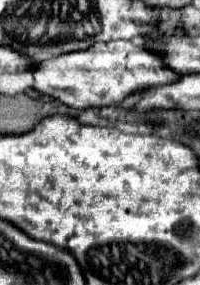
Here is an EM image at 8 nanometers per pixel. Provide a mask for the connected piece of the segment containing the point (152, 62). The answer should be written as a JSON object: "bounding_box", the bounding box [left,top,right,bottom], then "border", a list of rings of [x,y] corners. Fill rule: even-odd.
{"bounding_box":[33,41,177,109],"border":[[[109,41],[95,43],[85,51],[67,53],[61,57],[45,59],[33,63],[33,91],[59,99],[61,103],[73,109],[97,109],[105,105],[117,105],[123,99],[135,95],[139,89],[149,85],[163,85],[169,81],[177,81],[171,69],[165,71],[161,59],[155,53],[139,47],[137,41]]]}

